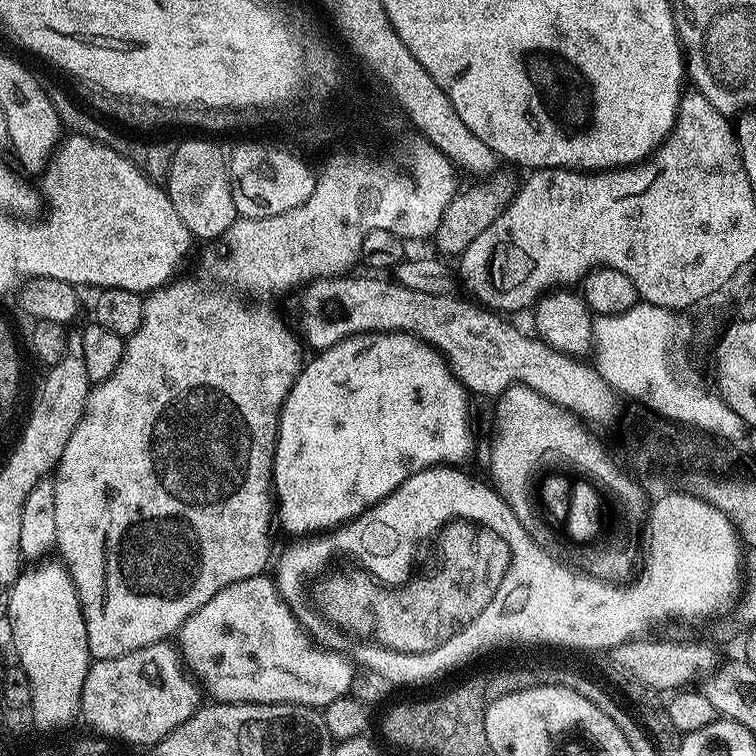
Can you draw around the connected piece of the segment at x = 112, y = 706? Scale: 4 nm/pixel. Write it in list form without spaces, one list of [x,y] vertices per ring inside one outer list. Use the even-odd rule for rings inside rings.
[[[171,643],[151,644],[142,650],[134,650],[130,654],[122,654],[109,660],[92,660],[88,666],[86,682],[82,682],[82,698],[80,714],[83,723],[88,723],[101,737],[109,741],[125,740],[128,744],[160,743],[170,730],[174,730],[186,718],[190,718],[201,707],[202,692],[194,683],[193,677],[182,667],[180,653]]]

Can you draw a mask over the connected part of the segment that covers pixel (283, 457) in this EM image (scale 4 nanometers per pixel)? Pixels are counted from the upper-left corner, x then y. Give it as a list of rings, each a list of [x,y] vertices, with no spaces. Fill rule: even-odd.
[[[384,331],[360,332],[346,338],[334,346],[317,351],[316,356],[301,368],[290,394],[280,411],[280,430],[276,435],[276,458],[272,463],[272,483],[274,500],[278,505],[278,520],[284,523],[288,532],[296,534],[316,534],[332,530],[349,520],[360,516],[368,508],[373,508],[382,498],[386,498],[406,478],[433,466],[460,466],[463,460],[476,448],[476,436],[472,433],[472,408],[468,405],[470,393],[464,383],[453,372],[448,361],[427,341],[411,332]]]

